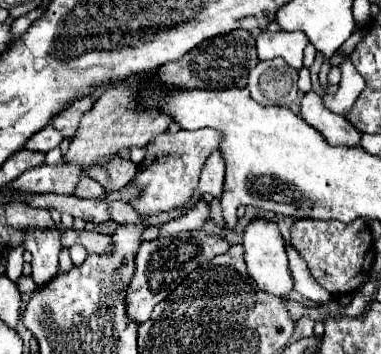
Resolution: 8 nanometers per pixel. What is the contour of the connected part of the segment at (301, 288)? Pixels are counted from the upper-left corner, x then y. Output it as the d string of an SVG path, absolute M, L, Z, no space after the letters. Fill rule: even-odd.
M287 242L287 256L289 256L289 268L291 268L291 276L293 276L293 290L299 292L303 298L309 298L309 300L315 300L317 304L325 304L329 302L333 296L323 290L315 278L309 274L309 268L307 268L307 262L299 256L299 252L295 252L295 248L291 248L291 242Z

